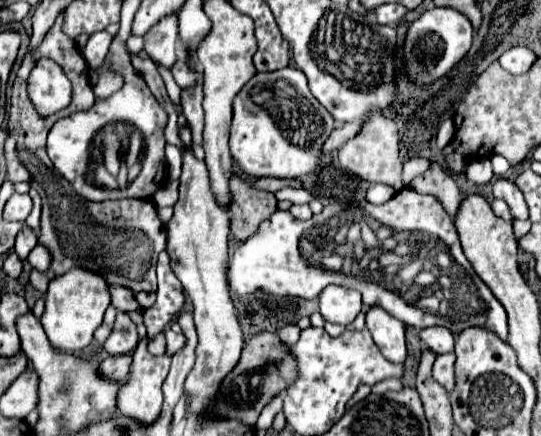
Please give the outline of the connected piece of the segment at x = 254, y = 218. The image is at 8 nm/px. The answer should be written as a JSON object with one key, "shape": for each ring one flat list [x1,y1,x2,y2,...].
{"shape":[[233,177,233,217,231,217,231,235,239,241,249,239,273,211,277,211,277,199,269,191,251,187,247,181]]}

